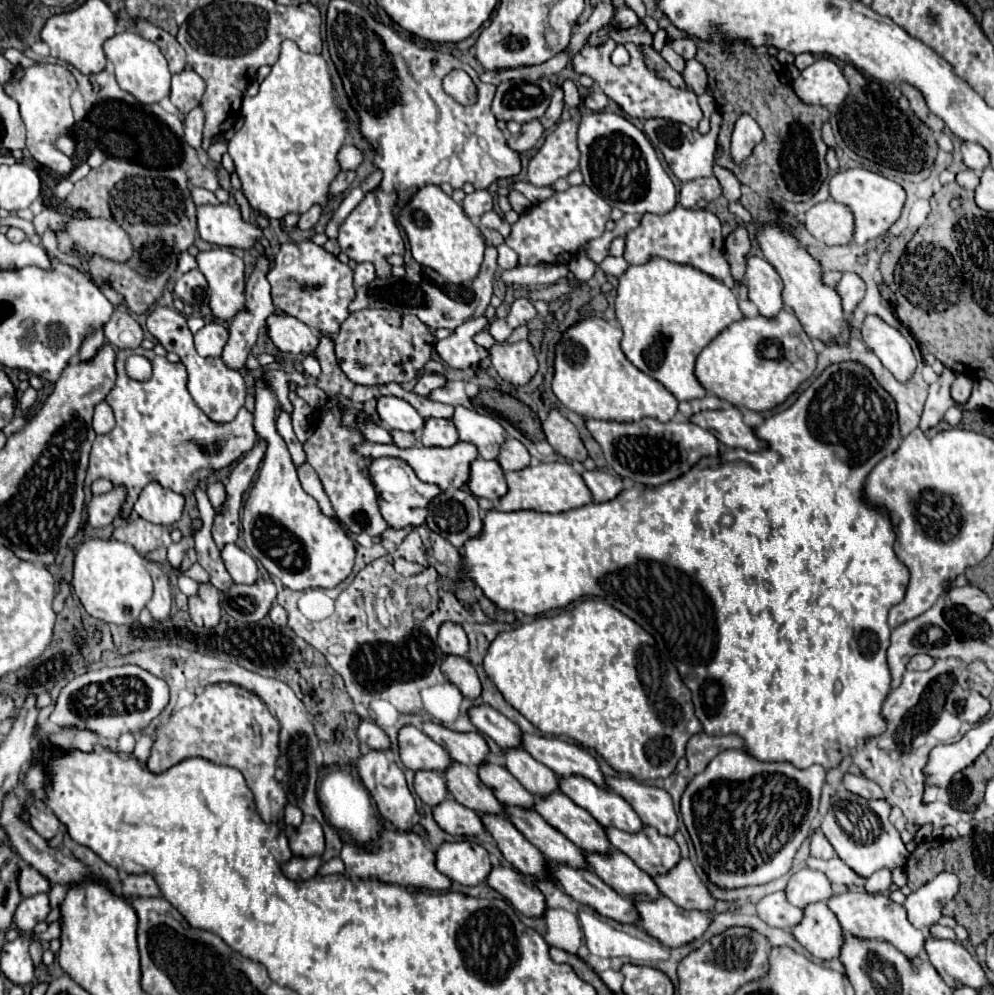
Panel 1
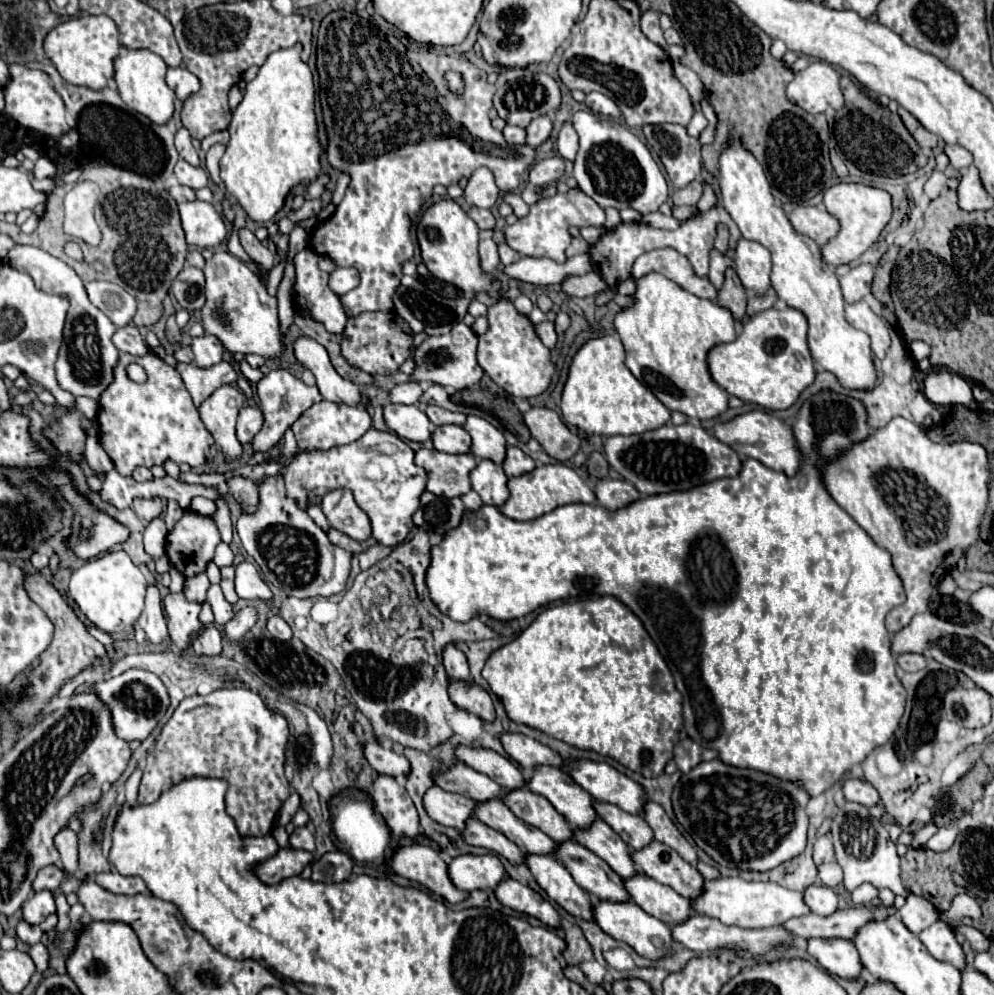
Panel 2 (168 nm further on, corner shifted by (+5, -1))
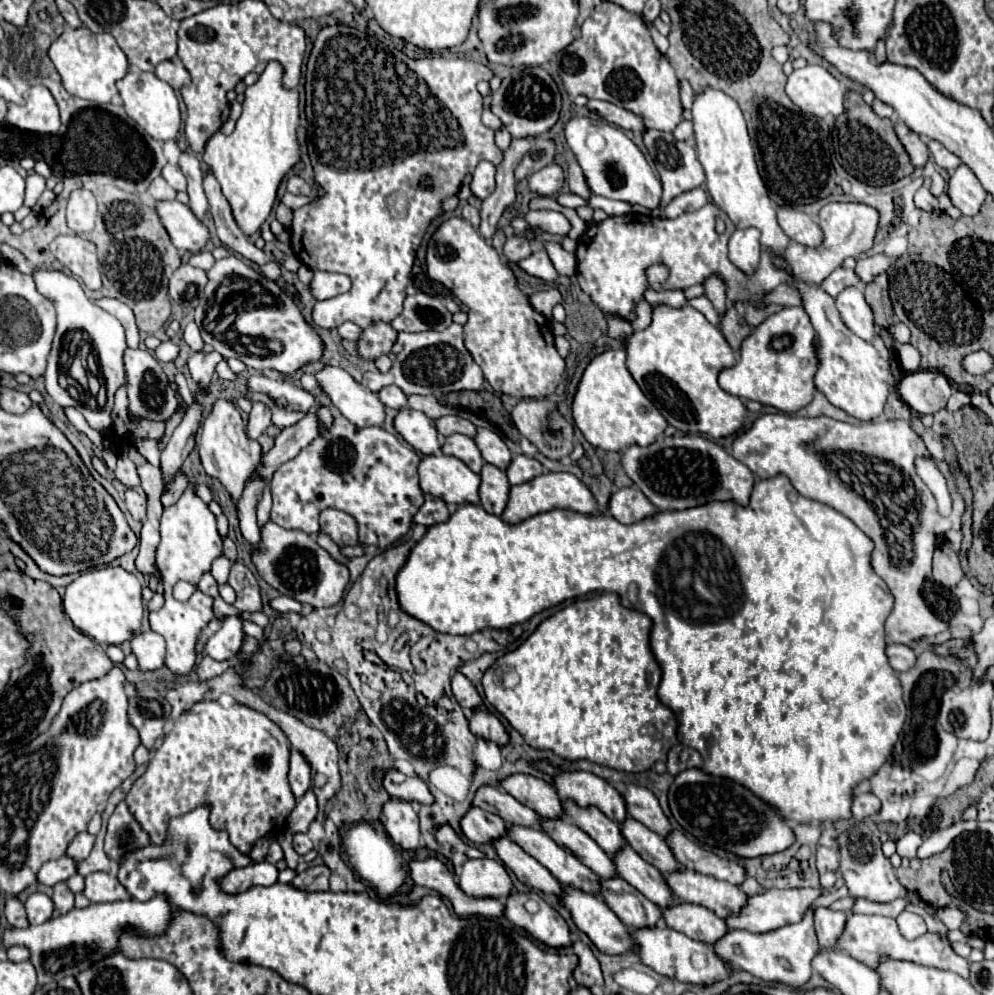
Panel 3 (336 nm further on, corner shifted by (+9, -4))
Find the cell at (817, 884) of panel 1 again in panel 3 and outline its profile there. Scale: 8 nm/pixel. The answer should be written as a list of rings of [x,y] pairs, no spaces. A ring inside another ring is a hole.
[[[825,906],[815,910],[815,932],[823,950],[837,950],[837,940],[845,928],[845,912],[835,912]]]

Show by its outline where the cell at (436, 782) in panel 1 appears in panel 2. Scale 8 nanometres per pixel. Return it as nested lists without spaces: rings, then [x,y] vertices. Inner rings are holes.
[[[433,785],[425,791],[423,805],[425,805],[425,811],[429,813],[429,817],[435,819],[437,823],[455,827],[455,829],[463,829],[463,823],[465,823],[465,819],[471,817],[475,803],[467,797],[443,791],[441,787]]]

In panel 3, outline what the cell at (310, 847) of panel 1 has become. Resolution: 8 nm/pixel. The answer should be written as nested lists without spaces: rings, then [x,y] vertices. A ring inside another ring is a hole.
[[[293,834],[293,848],[299,856],[305,856],[313,848],[313,842],[307,834]]]

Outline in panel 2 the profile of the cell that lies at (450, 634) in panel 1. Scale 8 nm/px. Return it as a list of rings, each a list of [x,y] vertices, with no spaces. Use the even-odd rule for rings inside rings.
[[[445,645],[443,665],[445,665],[445,671],[447,671],[449,679],[471,681],[469,665],[467,665],[467,661],[465,661],[465,655],[457,649],[457,645]]]

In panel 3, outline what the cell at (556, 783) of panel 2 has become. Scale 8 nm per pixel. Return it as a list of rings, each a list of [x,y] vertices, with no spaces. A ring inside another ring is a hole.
[[[563,802],[563,808],[567,816],[583,830],[587,832],[609,856],[615,856],[625,846],[625,838],[621,834],[619,824],[609,820],[607,816],[601,816],[597,808],[579,808],[573,802]]]

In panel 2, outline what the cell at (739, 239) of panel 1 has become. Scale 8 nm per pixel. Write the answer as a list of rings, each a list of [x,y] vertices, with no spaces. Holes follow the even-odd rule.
[[[727,269],[725,283],[719,289],[717,303],[723,305],[723,307],[727,307],[733,313],[733,317],[737,317],[737,319],[743,319],[745,317],[747,295],[745,295],[745,289],[743,289],[743,285],[741,285],[735,269]]]

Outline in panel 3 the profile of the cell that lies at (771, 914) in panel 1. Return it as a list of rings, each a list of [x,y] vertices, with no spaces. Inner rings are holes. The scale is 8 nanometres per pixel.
[[[851,914],[847,918],[847,926],[845,932],[839,940],[839,948],[843,948],[847,954],[851,954],[855,960],[863,962],[865,966],[877,970],[877,966],[881,964],[881,958],[891,958],[891,960],[905,960],[905,962],[915,962],[921,966],[933,966],[939,970],[949,970],[949,972],[957,972],[961,978],[969,978],[969,964],[965,958],[957,956],[949,944],[949,940],[941,938],[935,932],[927,932],[915,940],[905,940],[899,934],[899,928],[895,924],[893,918],[887,916],[863,916],[863,914]]]

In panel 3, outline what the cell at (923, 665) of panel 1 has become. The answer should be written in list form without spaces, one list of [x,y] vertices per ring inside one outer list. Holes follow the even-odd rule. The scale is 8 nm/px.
[[[889,644],[887,650],[885,650],[887,658],[889,658],[889,664],[895,672],[905,672],[905,670],[911,670],[915,666],[915,652],[909,648],[909,646],[903,646],[903,644]]]

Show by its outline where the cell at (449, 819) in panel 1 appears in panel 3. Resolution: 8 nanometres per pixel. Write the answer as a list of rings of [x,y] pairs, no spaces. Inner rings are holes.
[[[499,838],[495,842],[495,850],[499,854],[499,858],[503,860],[503,864],[515,872],[515,876],[535,888],[541,890],[545,894],[553,894],[557,898],[563,896],[563,886],[561,882],[543,866],[539,864],[531,854],[527,854],[521,846],[517,846],[513,840],[509,838]]]

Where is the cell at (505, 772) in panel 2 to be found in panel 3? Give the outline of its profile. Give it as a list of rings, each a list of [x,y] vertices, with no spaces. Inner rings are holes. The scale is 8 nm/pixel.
[[[511,774],[507,780],[501,782],[501,788],[505,788],[515,800],[521,800],[521,804],[529,804],[539,816],[543,818],[565,818],[563,802],[555,790],[553,784],[527,776],[527,774]]]

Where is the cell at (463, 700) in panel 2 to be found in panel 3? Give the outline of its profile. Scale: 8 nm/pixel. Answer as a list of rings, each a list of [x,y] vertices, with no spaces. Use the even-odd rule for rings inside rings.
[[[475,710],[475,712],[473,712],[473,718],[469,720],[469,726],[471,726],[471,732],[473,732],[477,738],[491,740],[491,742],[495,742],[497,746],[507,746],[507,744],[509,744],[509,734],[507,734],[507,730],[503,728],[503,724],[501,724],[491,712]]]

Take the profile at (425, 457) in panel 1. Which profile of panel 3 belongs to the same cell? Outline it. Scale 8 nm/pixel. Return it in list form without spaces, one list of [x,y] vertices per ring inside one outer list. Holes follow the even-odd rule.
[[[425,456],[419,464],[419,478],[421,490],[443,502],[479,504],[481,478],[453,456]]]

